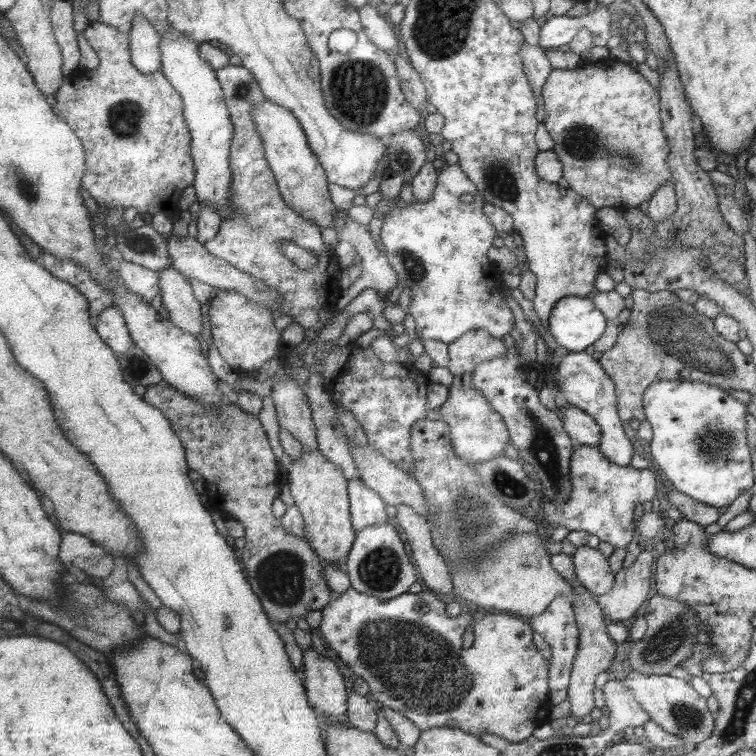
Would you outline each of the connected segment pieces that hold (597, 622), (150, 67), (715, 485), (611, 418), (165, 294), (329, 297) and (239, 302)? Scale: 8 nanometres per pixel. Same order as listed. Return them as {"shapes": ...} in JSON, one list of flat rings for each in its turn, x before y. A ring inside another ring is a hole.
{"shapes":[[[557,553,552,556,553,570,560,574,565,582,572,588,572,610,574,620,578,629,577,653,573,659,573,665,568,683,567,700,570,704,570,715,580,718,589,714,593,710,593,690,595,690,594,680,598,674,604,672,609,666,611,659,615,655,615,644,607,635,605,620,601,614,601,607,595,604,592,594,583,588,583,585,577,580,573,570,571,556,563,553]],[[140,14,132,21,132,30,128,35,131,50,131,61,141,74,151,74,161,69,160,40,152,23,147,22]],[[665,379,662,381,652,382,643,394,644,420,651,426,652,437,650,440,650,451,652,460,658,464,658,470,663,474,662,479,671,482,679,492,685,494,689,498,694,498,696,502,712,506,713,508,721,508,721,506,729,506,739,494,743,494,753,486,753,472,751,472,751,460,749,460,749,448,747,448,747,436,745,436,745,404,737,402,735,398,731,398,729,394,725,394,723,389,719,387,713,388,709,383,701,381,679,381,673,379]],[[584,351,571,353,566,352,559,356,557,365,558,394,566,405,575,406,585,414,591,416,600,426,600,442,597,446,609,462,617,466,627,466,633,454,632,442,629,442,623,434,621,422,616,408,615,384,600,363,594,360,590,354]],[[171,267,157,272,161,303,167,308,168,321,177,325,182,331,197,336,199,339,203,326,201,325,201,302,192,293,184,276]],[[225,65,216,72,216,79,223,88,224,102,232,122,233,138,229,145,232,185,229,188,229,205,233,212,230,217,220,221,218,233,202,243,203,248,211,256,272,288,280,296,276,316,289,316,303,330,313,328,320,331,326,325,327,316,332,316,336,310,336,302,342,292,338,285,342,268,333,251,330,252,321,240,320,230,312,222,287,208,279,195,276,180,264,158,261,135,253,124,252,110,264,101,259,83,241,65],[282,242,293,243,312,252,317,258,315,267,301,271,301,268,285,258,280,249]],[[220,290,210,303,208,316,213,344,235,373,256,373,275,353,284,357,286,349,281,342,280,331,273,327,272,312,241,293]]]}

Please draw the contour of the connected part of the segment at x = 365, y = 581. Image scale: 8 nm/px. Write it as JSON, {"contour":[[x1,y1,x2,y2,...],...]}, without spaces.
{"contour":[[390,523,368,526,356,532,356,538,343,560,342,569,348,575,351,588,361,594,373,595,381,600,389,600,407,592,415,584,415,570,403,550,403,542]]}

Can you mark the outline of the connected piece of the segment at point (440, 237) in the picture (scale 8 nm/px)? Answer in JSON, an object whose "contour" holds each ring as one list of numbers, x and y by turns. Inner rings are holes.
{"contour":[[457,164,442,165,437,178,437,187,427,203,412,202,407,207,392,206,384,213,380,240,385,246,383,252,389,266,397,274,397,280,403,287,409,287,410,303,408,313,413,317,415,331,419,337,449,344,468,331,483,329,490,337,501,338,509,334,513,318,509,308,503,304,497,290,503,286,502,273,495,270,487,258,491,240,495,238,495,227,485,216,484,198,473,186,473,182,460,170],[469,195,469,202,462,202,461,197]]}

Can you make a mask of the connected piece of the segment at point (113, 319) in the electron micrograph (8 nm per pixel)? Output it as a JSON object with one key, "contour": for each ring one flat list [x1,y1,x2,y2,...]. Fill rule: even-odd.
{"contour":[[115,306,101,310,93,325,96,333,100,334,100,337,114,353,124,353,133,346,124,317]]}

